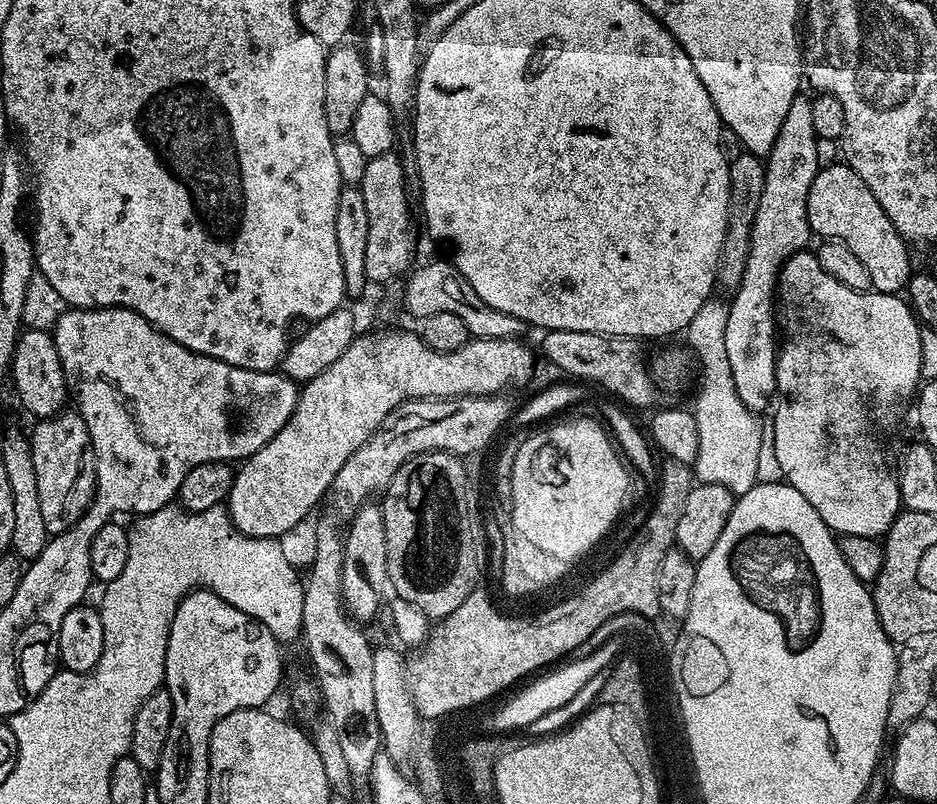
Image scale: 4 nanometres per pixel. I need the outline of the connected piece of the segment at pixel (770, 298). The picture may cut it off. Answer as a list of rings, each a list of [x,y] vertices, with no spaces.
[[[798,94],[794,102],[790,102],[786,118],[782,118],[782,130],[778,130],[778,138],[764,165],[762,202],[758,202],[758,214],[754,214],[746,270],[742,270],[742,282],[731,295],[732,300],[727,301],[726,359],[730,362],[734,390],[738,390],[742,406],[757,414],[767,413],[776,395],[776,316],[778,320],[780,270],[795,252],[805,251],[809,247],[808,239],[814,236],[806,214],[806,198],[810,198],[810,186],[822,166],[818,162],[818,137],[811,105],[807,95]]]

